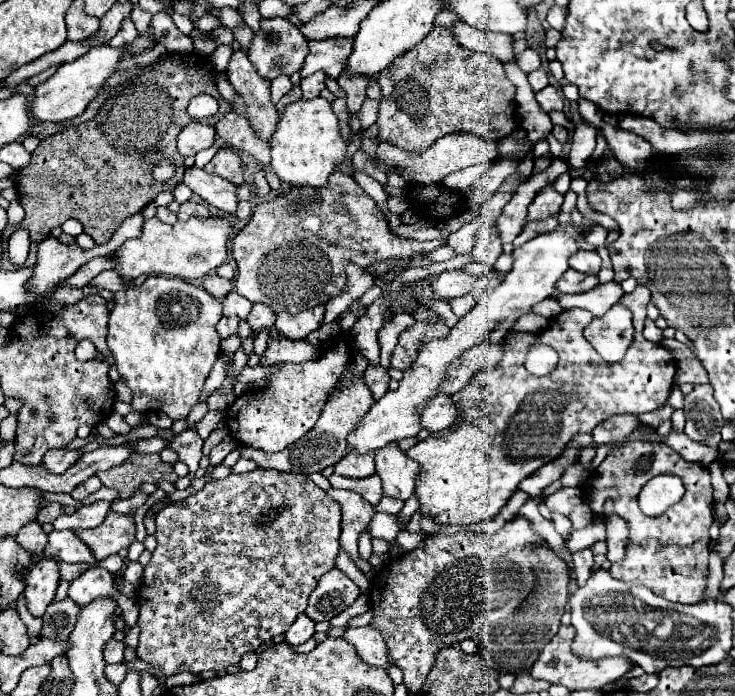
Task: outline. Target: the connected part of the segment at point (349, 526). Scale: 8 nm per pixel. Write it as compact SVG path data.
M330 488L326 494L342 506L342 536L340 536L340 548L346 548L346 552L352 556L352 560L360 566L364 574L372 572L374 566L358 558L356 542L358 542L360 534L366 532L370 520L374 518L376 506L368 504L360 494L348 492L348 490L334 490L334 488Z

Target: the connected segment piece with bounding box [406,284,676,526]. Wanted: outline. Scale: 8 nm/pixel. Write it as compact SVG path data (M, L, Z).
M642 284L620 298L620 304L634 312L636 340L624 360L614 364L594 362L596 350L584 338L584 328L590 322L588 310L572 308L554 316L542 332L542 344L558 352L558 366L542 378L520 372L516 412L496 412L488 404L488 396L492 396L488 392L488 368L478 370L468 386L452 396L460 410L456 426L430 434L406 452L422 468L418 474L420 482L416 482L420 512L440 524L462 526L494 518L518 484L544 464L556 460L572 436L580 432L592 434L594 426L614 414L644 414L664 406L674 384L676 360L662 344L648 342L642 336L648 302L650 290Z

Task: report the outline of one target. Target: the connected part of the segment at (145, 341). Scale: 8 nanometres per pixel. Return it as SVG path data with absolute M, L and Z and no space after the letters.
M148 276L142 286L130 286L130 280L122 282L126 284L126 288L116 292L112 298L114 308L110 312L106 340L120 376L128 380L128 386L134 394L132 408L142 414L150 410L160 410L172 420L186 418L190 408L198 402L204 380L208 378L212 364L216 362L220 352L216 322L222 318L222 304L202 286L194 286L170 276Z

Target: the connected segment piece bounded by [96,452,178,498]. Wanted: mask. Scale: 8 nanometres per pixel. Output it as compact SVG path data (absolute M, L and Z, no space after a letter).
M132 454L124 464L118 464L116 468L110 468L106 472L96 474L106 488L114 488L120 492L120 498L130 498L134 490L142 482L176 482L178 476L172 468L172 464L166 464L160 460L158 454L152 454L150 458L144 454Z

